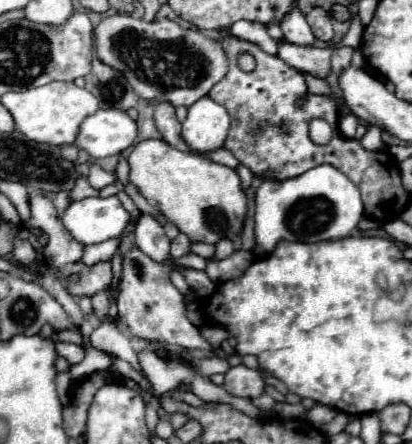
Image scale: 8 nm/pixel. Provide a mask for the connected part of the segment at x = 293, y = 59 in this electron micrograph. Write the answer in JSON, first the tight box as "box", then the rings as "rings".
{"box":[278,42,330,78],"rings":[[[288,42],[278,44],[278,56],[292,68],[304,70],[316,78],[326,78],[330,74],[330,48],[314,46],[294,46]]]}

